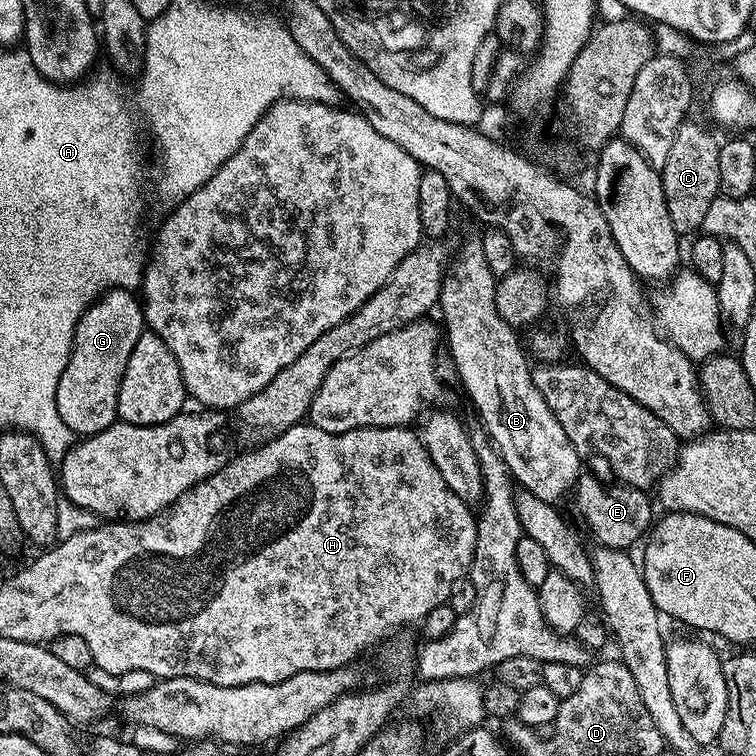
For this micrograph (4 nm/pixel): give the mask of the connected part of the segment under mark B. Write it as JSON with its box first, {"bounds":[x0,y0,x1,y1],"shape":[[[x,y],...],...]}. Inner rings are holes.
{"bounds":[439,238,582,502],"shape":[[[473,238],[460,253],[455,253],[444,274],[444,285],[440,291],[439,311],[444,311],[446,329],[446,348],[452,351],[452,360],[460,380],[480,415],[483,431],[488,433],[489,440],[496,445],[502,454],[506,466],[512,472],[512,479],[523,491],[534,494],[549,502],[560,502],[564,495],[575,489],[582,475],[582,457],[578,450],[566,438],[566,430],[562,430],[562,422],[554,418],[554,410],[546,406],[546,398],[538,394],[538,386],[532,381],[532,368],[524,357],[524,348],[520,345],[517,329],[511,328],[498,314],[498,306],[494,302],[496,281],[498,277],[486,266],[486,254],[482,254],[479,239]]]}

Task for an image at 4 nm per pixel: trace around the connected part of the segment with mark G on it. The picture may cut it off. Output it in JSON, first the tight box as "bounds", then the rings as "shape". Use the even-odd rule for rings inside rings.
{"bounds":[56,288,146,438],"shape":[[[113,288],[95,300],[76,323],[72,353],[62,378],[58,378],[56,401],[58,414],[66,426],[80,438],[93,436],[117,423],[118,390],[130,350],[146,330],[144,309],[127,288]]]}

